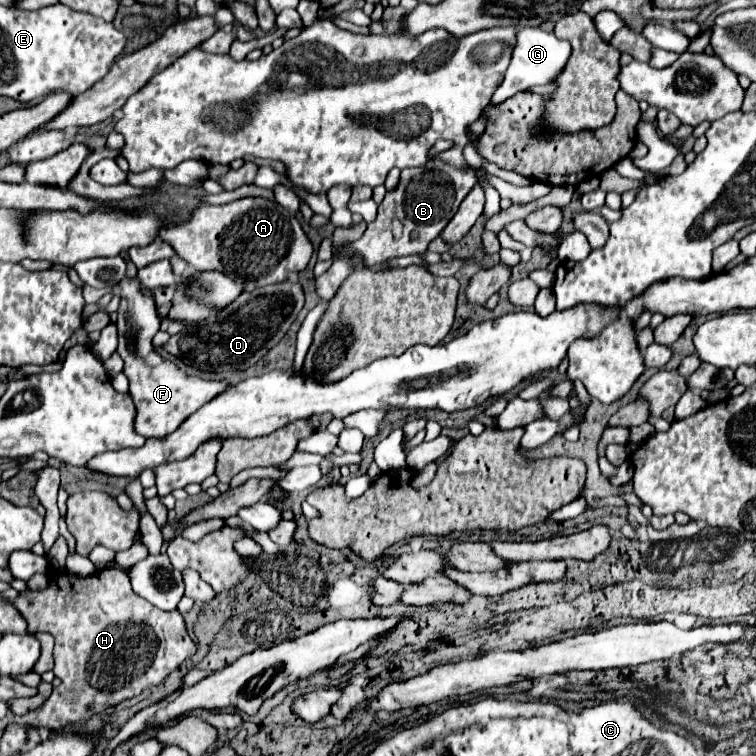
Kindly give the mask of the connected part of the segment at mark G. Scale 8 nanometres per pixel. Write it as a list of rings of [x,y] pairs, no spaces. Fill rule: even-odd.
[[[519,28],[515,52],[505,72],[505,80],[493,94],[491,102],[501,102],[503,98],[517,94],[519,90],[529,90],[533,86],[555,82],[555,78],[563,72],[569,56],[571,56],[571,44],[567,40],[559,40],[555,34],[543,32],[541,28]]]

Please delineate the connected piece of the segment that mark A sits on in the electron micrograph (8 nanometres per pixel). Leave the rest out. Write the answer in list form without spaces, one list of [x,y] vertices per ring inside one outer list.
[[[241,198],[223,206],[199,206],[189,222],[181,222],[173,228],[163,228],[159,232],[159,238],[169,242],[179,258],[183,258],[187,264],[191,264],[197,272],[217,270],[229,276],[233,282],[241,284],[243,288],[263,288],[267,284],[277,284],[289,278],[289,274],[299,274],[307,268],[309,258],[313,254],[313,244],[305,236],[301,224],[297,222],[295,214],[279,206],[277,202],[265,200],[265,198]]]

